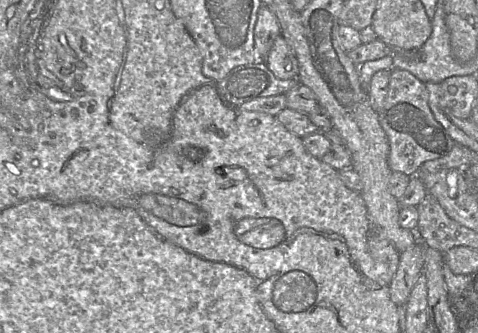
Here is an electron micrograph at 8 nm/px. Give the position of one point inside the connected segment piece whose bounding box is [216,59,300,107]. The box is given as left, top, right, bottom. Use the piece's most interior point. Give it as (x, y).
(242, 84)

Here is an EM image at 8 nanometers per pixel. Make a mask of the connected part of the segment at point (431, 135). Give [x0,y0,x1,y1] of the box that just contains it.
[378,70,456,176]

